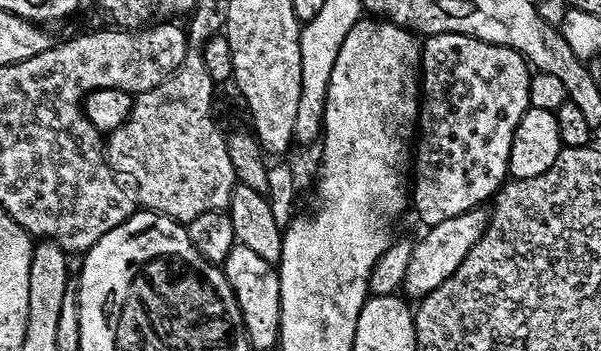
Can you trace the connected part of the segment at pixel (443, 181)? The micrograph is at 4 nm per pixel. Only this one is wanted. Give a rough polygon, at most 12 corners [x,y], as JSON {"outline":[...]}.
{"outline":[[458,33],[422,43],[410,203],[431,228],[508,175],[533,72]]}

